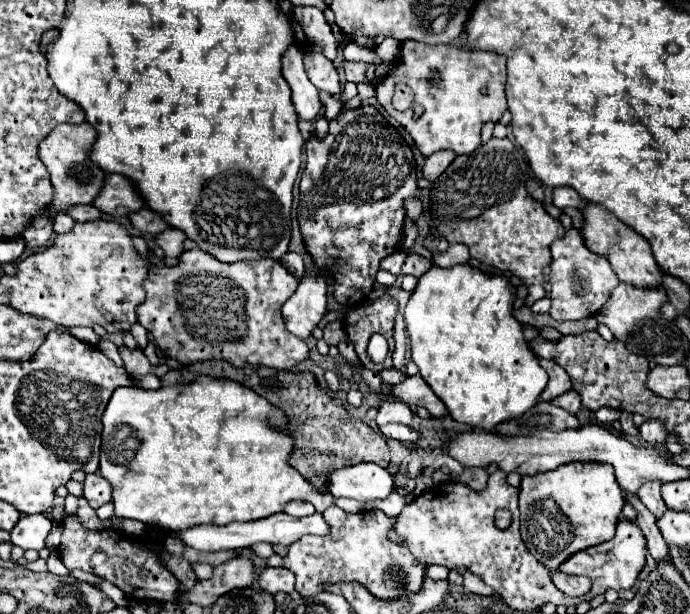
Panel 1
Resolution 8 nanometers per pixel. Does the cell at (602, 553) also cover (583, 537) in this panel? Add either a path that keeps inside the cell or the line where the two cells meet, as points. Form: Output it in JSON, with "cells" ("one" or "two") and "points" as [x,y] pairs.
{"cells":"two","points":[[568,575],[561,571],[563,562],[577,552],[595,547],[603,542],[608,542],[612,537],[615,537],[616,527],[621,516]]}

